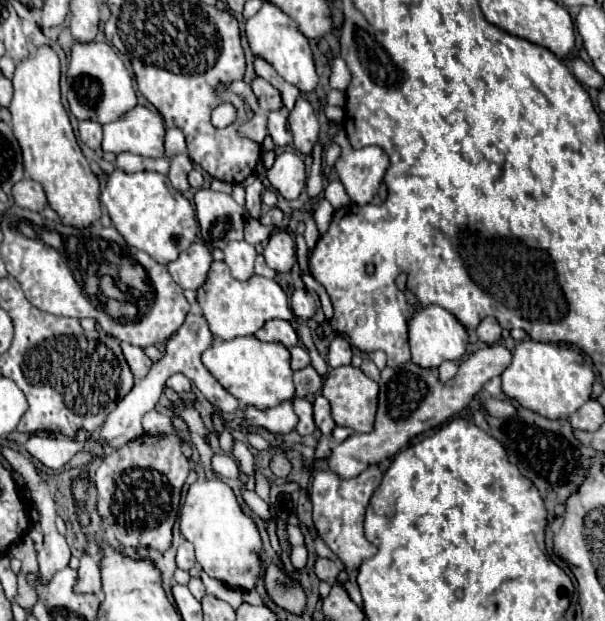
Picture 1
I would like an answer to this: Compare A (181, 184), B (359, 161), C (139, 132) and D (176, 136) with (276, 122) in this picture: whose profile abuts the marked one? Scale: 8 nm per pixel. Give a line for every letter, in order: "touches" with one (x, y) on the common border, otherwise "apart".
A: apart
B: apart
C: apart
D: apart

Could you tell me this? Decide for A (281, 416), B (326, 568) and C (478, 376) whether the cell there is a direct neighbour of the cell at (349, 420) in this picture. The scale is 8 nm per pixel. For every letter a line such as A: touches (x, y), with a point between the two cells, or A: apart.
A: apart
B: apart
C: touches (375, 415)

